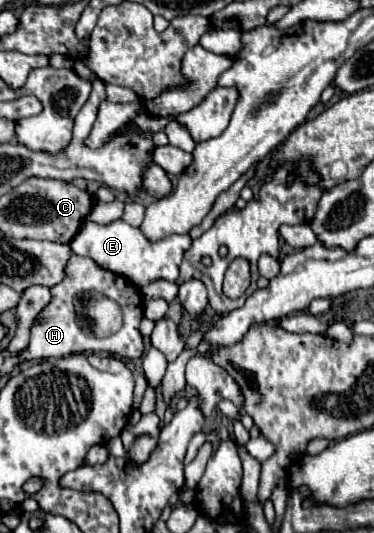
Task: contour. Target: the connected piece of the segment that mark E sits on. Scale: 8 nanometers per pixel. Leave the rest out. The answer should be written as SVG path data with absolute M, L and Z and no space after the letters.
M116 219L108 225L84 221L82 229L78 229L78 237L74 237L74 241L70 241L72 253L90 257L100 267L104 267L116 275L128 277L130 281L134 281L140 287L150 285L152 281L158 281L158 279L176 281L178 279L178 267L182 263L182 255L190 245L192 245L190 235L170 235L166 239L152 243L142 235L140 229L128 225L122 219Z

